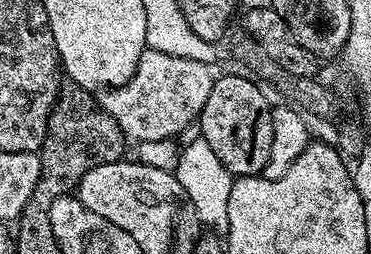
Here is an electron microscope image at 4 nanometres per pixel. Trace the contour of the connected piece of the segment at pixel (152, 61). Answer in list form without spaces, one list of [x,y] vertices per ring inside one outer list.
[[[145,48],[140,54],[140,62],[128,78],[119,88],[107,88],[101,93],[100,103],[102,109],[120,126],[127,141],[156,142],[157,140],[173,140],[181,137],[181,132],[189,124],[197,121],[198,115],[204,110],[204,102],[208,102],[208,94],[212,94],[212,86],[216,79],[215,69],[204,62],[196,62],[192,58],[176,58],[176,54],[164,54],[164,50],[152,50]]]

